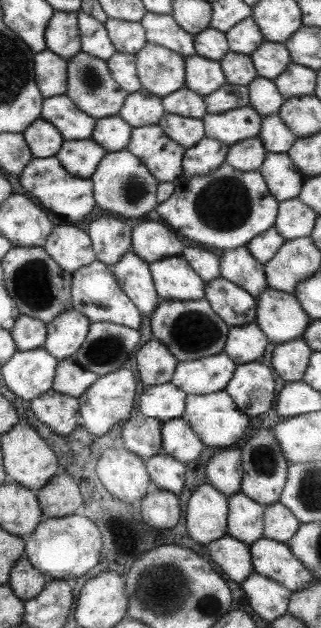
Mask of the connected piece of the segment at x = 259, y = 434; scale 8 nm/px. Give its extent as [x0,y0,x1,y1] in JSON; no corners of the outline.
[239,428,287,507]

